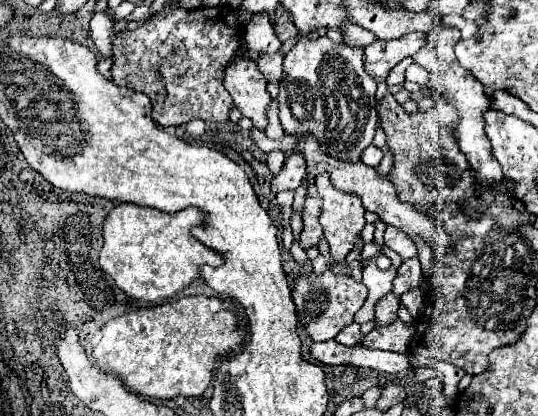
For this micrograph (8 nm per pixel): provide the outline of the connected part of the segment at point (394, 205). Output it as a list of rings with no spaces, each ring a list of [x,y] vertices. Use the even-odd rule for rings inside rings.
[[[307,137],[305,141],[299,143],[299,147],[295,151],[305,153],[307,159],[307,173],[313,173],[313,169],[317,173],[327,171],[331,175],[333,185],[337,185],[337,189],[343,191],[351,191],[355,195],[361,197],[363,205],[367,211],[377,213],[387,225],[395,225],[399,227],[407,237],[421,237],[433,251],[443,249],[445,253],[453,253],[453,237],[449,237],[449,233],[445,233],[445,229],[441,229],[441,225],[437,225],[437,219],[429,213],[423,213],[419,209],[415,209],[411,203],[403,203],[397,197],[397,189],[393,185],[393,181],[389,181],[389,175],[379,175],[377,167],[365,165],[363,161],[341,161],[337,157],[327,155],[321,147],[319,141],[315,141],[315,137]]]

